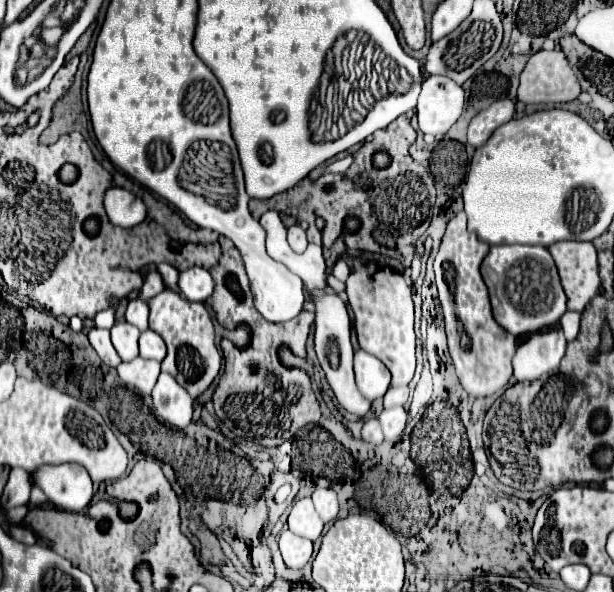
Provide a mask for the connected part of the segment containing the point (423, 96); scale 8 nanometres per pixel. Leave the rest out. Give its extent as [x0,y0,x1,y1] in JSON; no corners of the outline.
[418,76,464,134]

